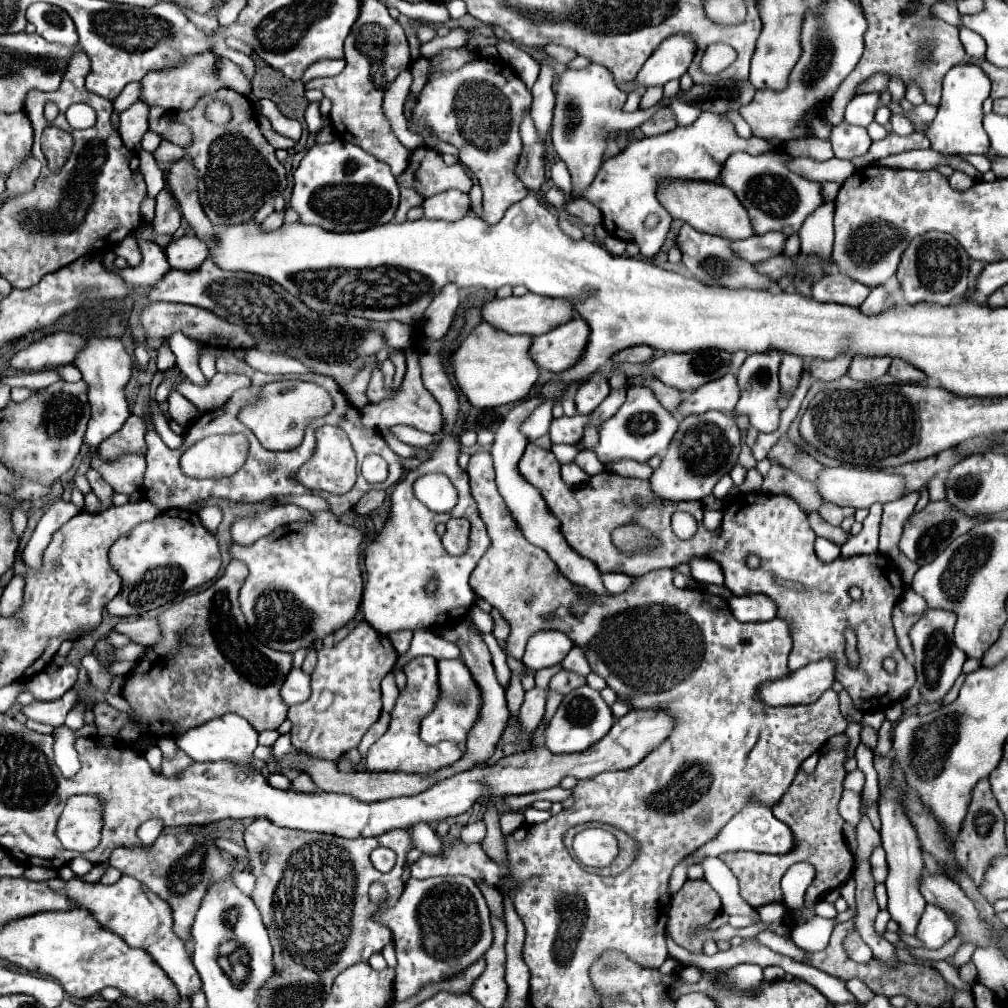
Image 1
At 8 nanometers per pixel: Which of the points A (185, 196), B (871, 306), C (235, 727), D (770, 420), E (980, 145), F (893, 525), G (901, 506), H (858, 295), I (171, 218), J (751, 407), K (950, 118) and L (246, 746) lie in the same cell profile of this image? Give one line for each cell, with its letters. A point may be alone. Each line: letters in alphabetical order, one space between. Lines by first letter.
A
B
C L
D J
E K
F G
H
I

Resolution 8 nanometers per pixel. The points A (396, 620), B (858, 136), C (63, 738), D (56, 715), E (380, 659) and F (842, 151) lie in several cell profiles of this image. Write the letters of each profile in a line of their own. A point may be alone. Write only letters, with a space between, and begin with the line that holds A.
A
B F
C
D
E

